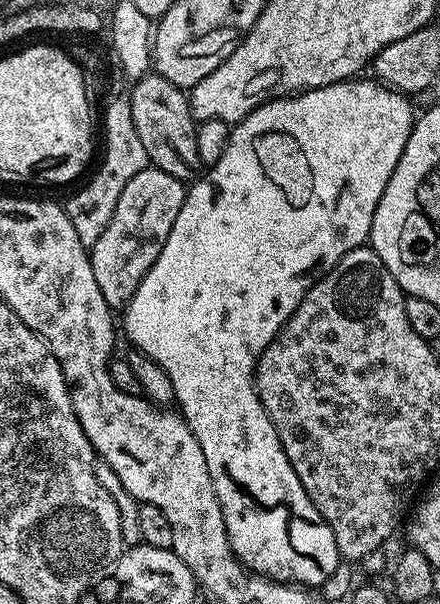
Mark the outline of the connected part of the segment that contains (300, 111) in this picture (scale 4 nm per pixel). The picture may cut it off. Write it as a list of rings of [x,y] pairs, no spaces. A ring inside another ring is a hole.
[[[362,80],[337,82],[336,84],[321,86],[315,90],[304,90],[297,94],[272,98],[270,101],[264,103],[263,106],[257,106],[251,114],[237,123],[230,131],[228,148],[224,148],[224,156],[220,156],[220,160],[216,160],[216,164],[205,171],[206,175],[203,173],[201,177],[193,183],[193,185],[195,184],[194,187],[191,185],[189,189],[187,189],[186,199],[180,208],[180,216],[176,216],[176,224],[172,224],[172,232],[168,232],[168,240],[164,240],[164,248],[160,248],[160,256],[156,256],[156,264],[152,264],[152,268],[148,268],[144,280],[140,280],[140,288],[136,288],[132,300],[121,311],[122,318],[120,314],[120,330],[121,333],[122,330],[126,333],[127,340],[131,342],[129,345],[133,347],[133,349],[140,351],[144,356],[156,360],[156,364],[160,364],[160,368],[164,368],[164,372],[168,372],[168,380],[172,380],[174,402],[176,403],[177,409],[180,411],[183,420],[188,424],[188,428],[192,428],[192,436],[196,436],[196,444],[200,444],[200,452],[204,452],[204,461],[208,464],[208,472],[212,476],[214,491],[220,500],[220,508],[224,516],[224,524],[226,525],[232,552],[242,562],[242,565],[245,566],[247,570],[251,570],[254,574],[261,574],[264,578],[271,578],[273,582],[297,584],[307,588],[320,588],[324,584],[324,580],[328,580],[328,576],[332,576],[332,572],[336,572],[340,561],[340,555],[336,548],[336,536],[332,536],[332,528],[328,528],[328,524],[320,516],[316,504],[312,504],[308,492],[304,492],[304,484],[300,480],[300,476],[296,476],[296,472],[292,468],[292,464],[280,444],[280,436],[276,432],[276,428],[272,424],[268,412],[262,407],[262,402],[258,399],[258,387],[254,385],[254,372],[258,369],[259,356],[265,352],[271,340],[281,332],[283,324],[290,319],[292,312],[296,312],[296,308],[304,300],[304,296],[314,286],[314,283],[317,282],[319,278],[324,277],[344,255],[348,252],[352,252],[358,246],[363,245],[363,243],[369,239],[370,229],[372,228],[372,216],[376,216],[376,204],[380,204],[380,196],[384,196],[384,188],[388,188],[388,180],[392,180],[392,172],[396,172],[396,164],[404,152],[404,144],[408,144],[408,136],[412,132],[414,119],[416,117],[416,110],[410,107],[411,99],[407,97],[407,95],[400,93],[399,90],[392,90],[388,86],[383,86],[382,83],[377,80],[369,80],[370,82],[358,81]]]

